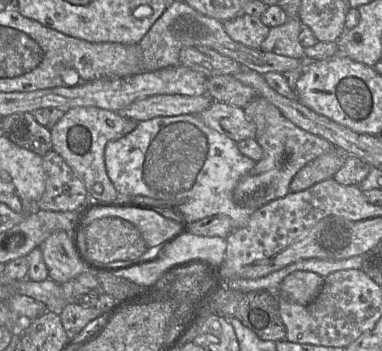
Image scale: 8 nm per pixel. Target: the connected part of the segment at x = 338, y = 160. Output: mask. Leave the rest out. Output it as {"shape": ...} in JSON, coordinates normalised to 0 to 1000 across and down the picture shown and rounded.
{"shape":[[[887,425],[835,444],[775,493],[759,521],[757,544],[785,547],[832,519],[872,507],[874,496],[898,473],[903,453],[906,439]]]}

